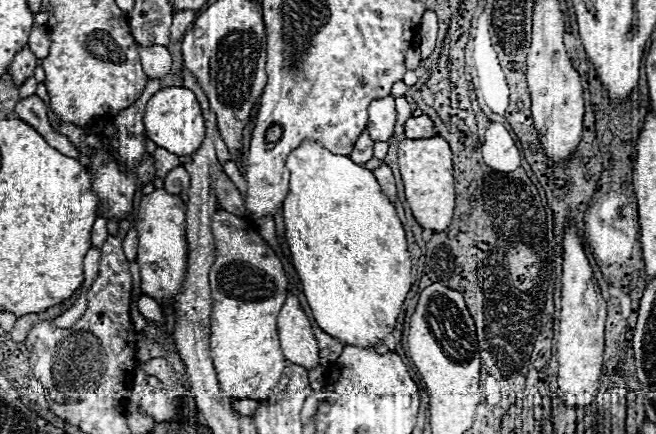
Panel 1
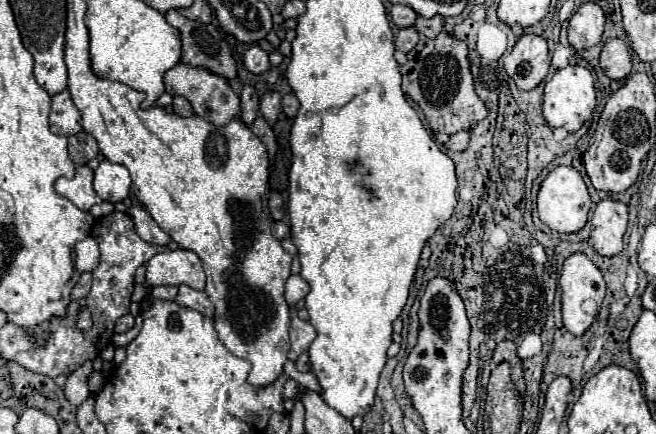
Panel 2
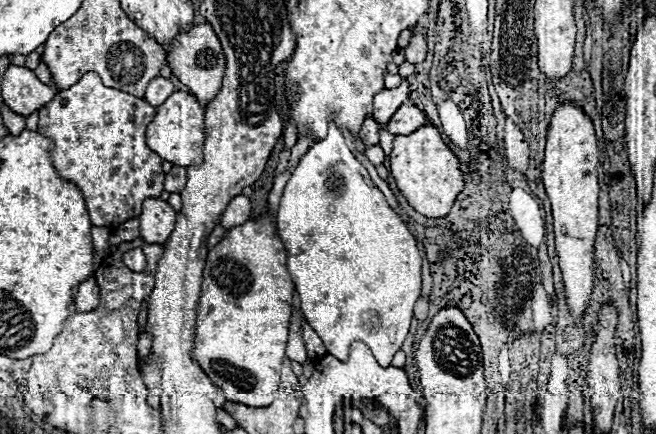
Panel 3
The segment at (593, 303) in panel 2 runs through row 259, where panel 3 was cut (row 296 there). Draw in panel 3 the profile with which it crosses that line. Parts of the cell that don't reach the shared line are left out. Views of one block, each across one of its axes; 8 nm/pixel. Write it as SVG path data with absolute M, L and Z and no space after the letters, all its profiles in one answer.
M574 102L560 104L548 126L546 156L542 164L542 180L552 204L556 252L566 286L566 298L572 316L582 316L588 308L592 292L592 264L594 264L594 238L598 228L598 166L600 148L594 134L594 124L588 114Z

